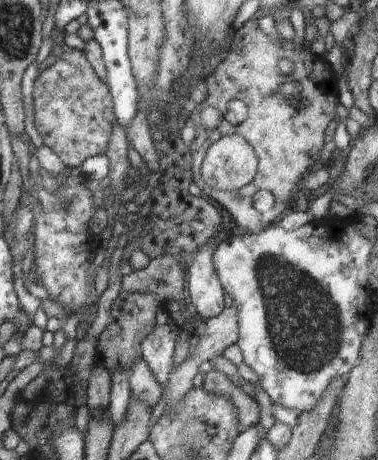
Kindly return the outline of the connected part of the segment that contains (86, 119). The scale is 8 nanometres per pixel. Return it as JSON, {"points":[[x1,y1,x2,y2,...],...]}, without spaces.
{"points":[[52,32,52,44,59,44,63,52,59,58,41,71,33,85,34,125,41,134,43,144,52,150,70,169,76,169,91,156,105,154,116,116,105,82,99,80,87,62,85,51,66,46,63,36]]}

